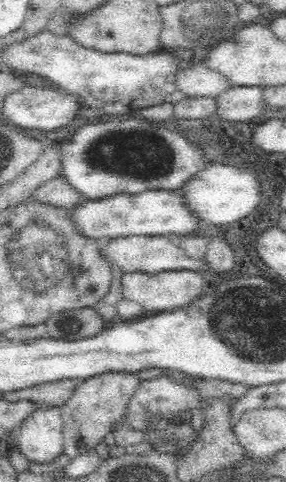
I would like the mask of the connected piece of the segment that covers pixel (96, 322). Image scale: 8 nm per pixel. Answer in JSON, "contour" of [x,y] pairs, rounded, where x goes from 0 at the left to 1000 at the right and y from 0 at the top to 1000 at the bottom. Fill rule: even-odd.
{"contour":[[[325,637],[199,647],[150,670],[161,697],[217,705],[315,701],[357,689],[374,674]]]}

